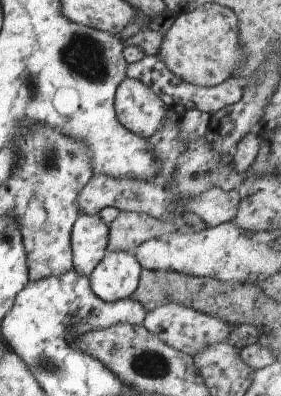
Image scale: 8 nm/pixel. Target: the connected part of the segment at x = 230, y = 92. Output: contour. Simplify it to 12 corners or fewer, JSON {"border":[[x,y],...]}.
{"border":[[156,55],[130,63],[126,76],[145,84],[179,118],[212,115],[243,97],[230,76],[215,87],[179,79]]}

